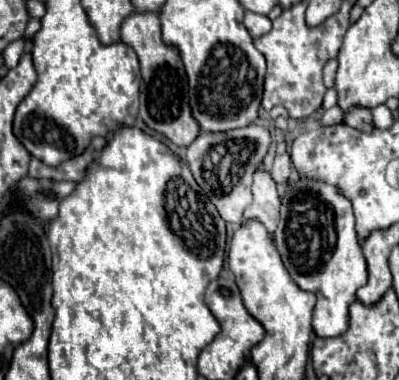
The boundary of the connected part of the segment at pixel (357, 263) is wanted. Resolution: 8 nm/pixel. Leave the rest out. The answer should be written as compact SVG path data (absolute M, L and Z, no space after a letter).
M299 179L297 183L289 183L285 189L285 195L281 199L281 221L275 231L275 247L283 259L283 265L287 267L291 279L303 289L317 295L317 305L313 313L313 331L319 337L335 337L343 335L349 327L349 305L357 299L357 289L367 283L367 263L361 251L361 245L357 241L355 233L355 217L351 203L339 193L337 187Z

